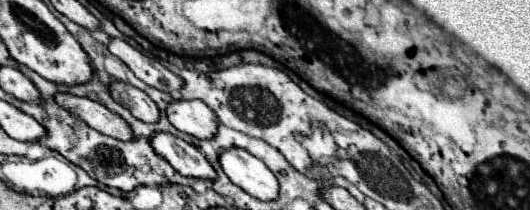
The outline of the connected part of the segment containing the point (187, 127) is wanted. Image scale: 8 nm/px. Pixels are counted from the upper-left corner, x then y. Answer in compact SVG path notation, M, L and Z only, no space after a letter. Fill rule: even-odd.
M175 101L167 107L167 117L179 131L197 139L215 137L215 129L219 127L219 119L203 101Z

